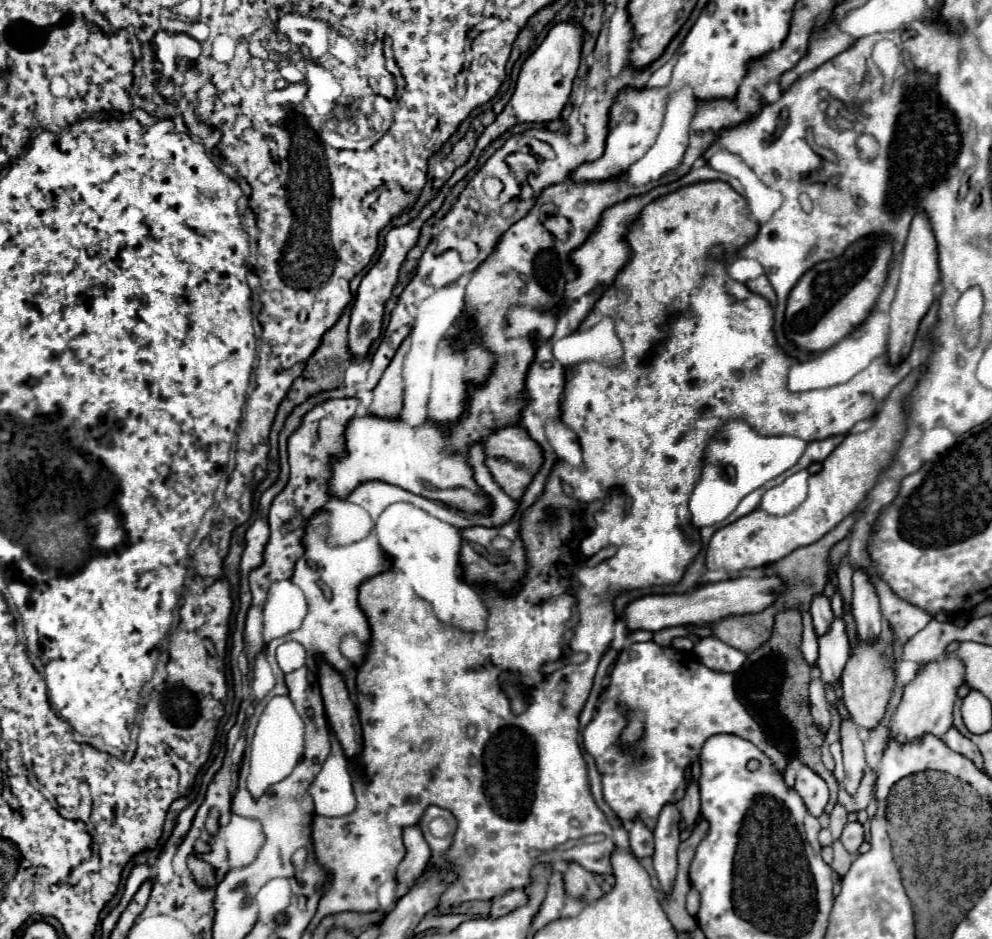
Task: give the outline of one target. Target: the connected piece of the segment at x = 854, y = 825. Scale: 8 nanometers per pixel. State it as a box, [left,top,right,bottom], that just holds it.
[839,822,863,854]

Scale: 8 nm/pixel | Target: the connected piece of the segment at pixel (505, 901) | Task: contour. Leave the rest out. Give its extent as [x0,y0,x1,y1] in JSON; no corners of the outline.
[491,890,527,918]

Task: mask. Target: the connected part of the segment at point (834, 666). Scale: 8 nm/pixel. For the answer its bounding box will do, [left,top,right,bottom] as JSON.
[819,616,849,684]

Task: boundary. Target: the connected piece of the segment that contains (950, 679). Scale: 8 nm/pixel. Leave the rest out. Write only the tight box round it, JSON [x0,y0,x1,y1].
[891,654,965,742]

